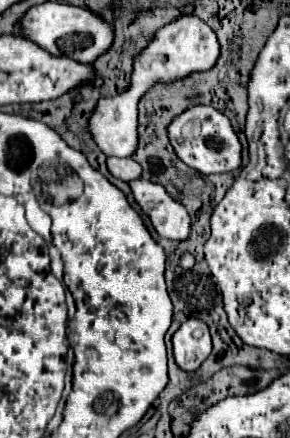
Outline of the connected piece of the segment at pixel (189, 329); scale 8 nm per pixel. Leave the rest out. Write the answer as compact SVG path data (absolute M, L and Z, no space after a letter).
M186 320L172 336L174 360L184 372L194 372L212 352L208 326L202 320Z

